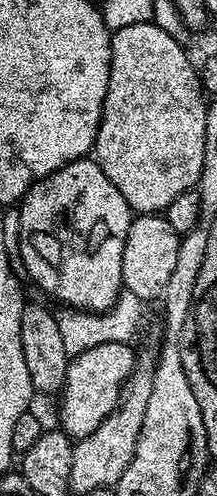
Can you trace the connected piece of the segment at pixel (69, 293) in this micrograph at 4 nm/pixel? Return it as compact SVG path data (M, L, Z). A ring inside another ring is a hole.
M94 158L78 159L44 179L38 179L23 194L19 210L19 259L27 275L51 299L76 311L108 311L123 290L121 257L125 257L125 237L133 218L130 205L117 193L117 185L105 177Z

